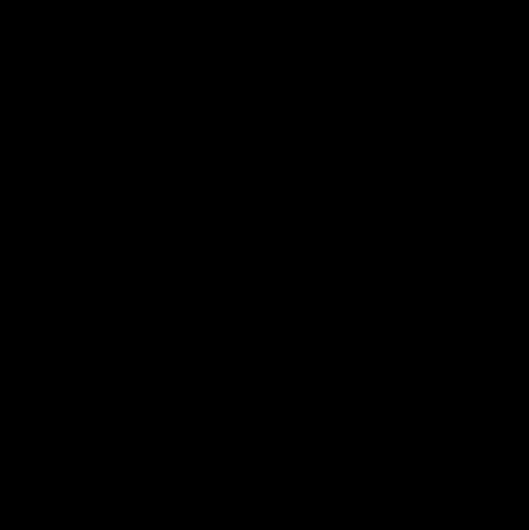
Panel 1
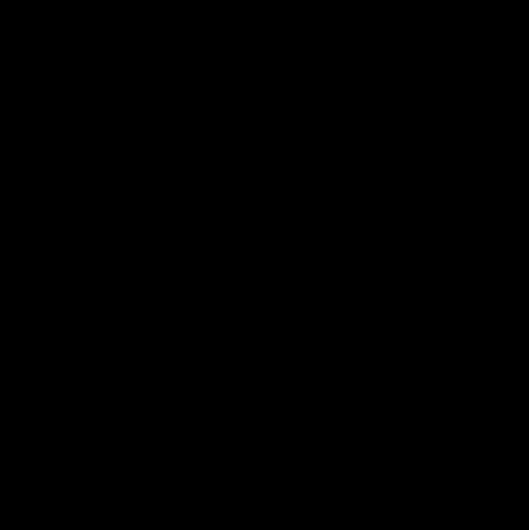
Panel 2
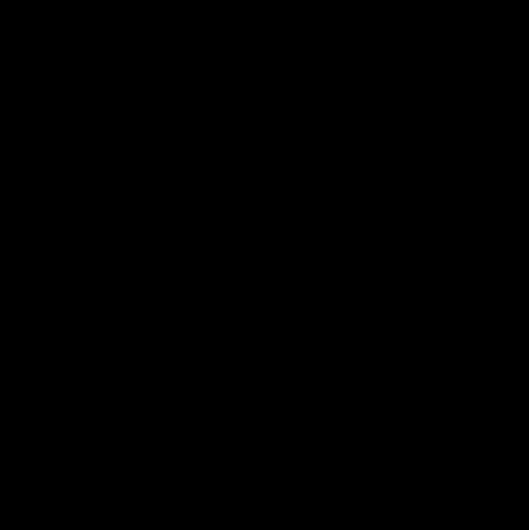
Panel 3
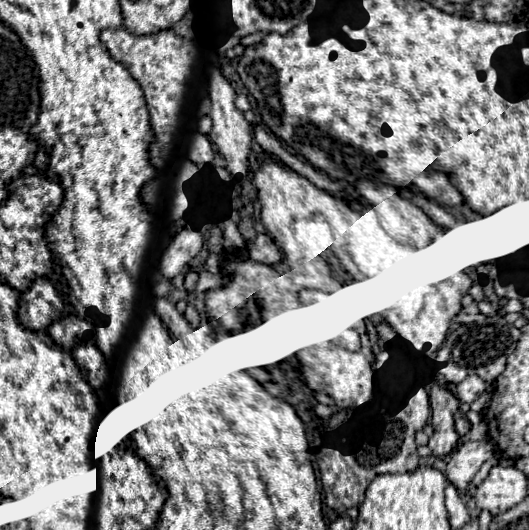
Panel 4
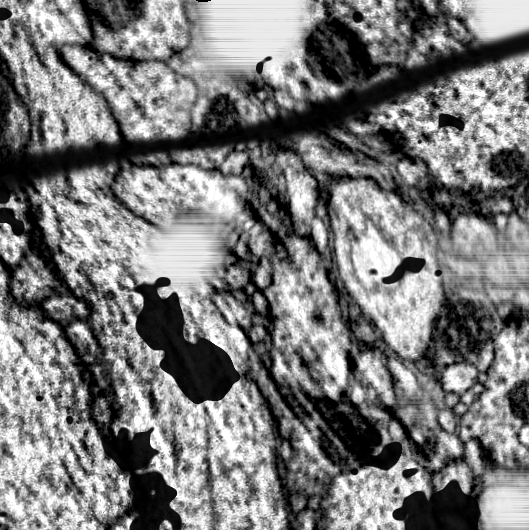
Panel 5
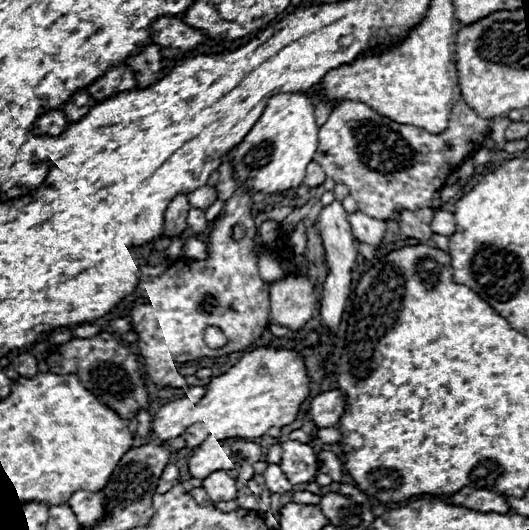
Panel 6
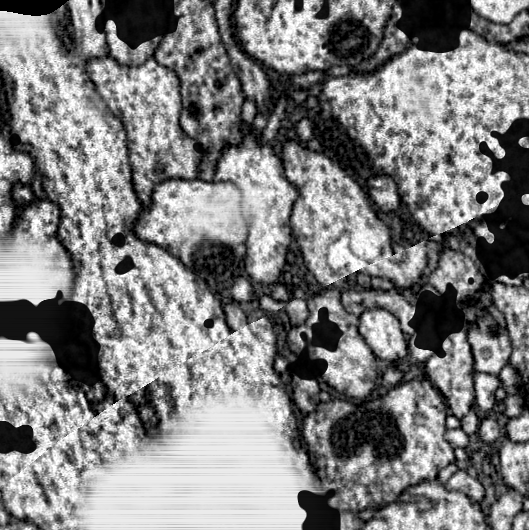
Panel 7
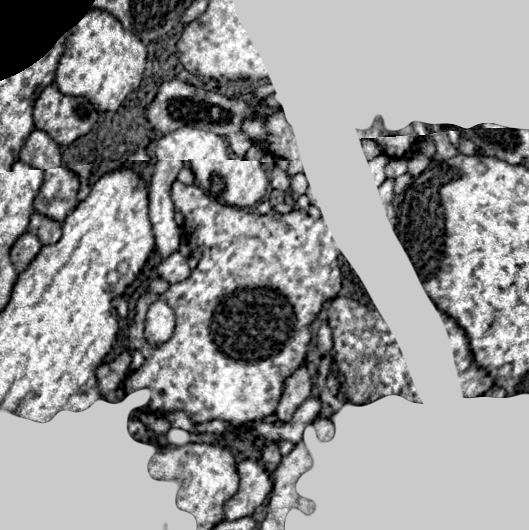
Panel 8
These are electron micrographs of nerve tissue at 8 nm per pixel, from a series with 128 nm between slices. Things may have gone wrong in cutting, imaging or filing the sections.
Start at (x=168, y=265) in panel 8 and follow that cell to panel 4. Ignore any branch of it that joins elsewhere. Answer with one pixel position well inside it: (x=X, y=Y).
(x=185, y=246)

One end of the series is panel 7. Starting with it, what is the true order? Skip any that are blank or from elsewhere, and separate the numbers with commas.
7, 4, 5, 6, 8

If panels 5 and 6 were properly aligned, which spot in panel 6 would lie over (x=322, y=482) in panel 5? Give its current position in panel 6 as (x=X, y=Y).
(x=67, y=374)

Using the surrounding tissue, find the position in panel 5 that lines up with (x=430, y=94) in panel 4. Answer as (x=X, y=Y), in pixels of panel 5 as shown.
(x=459, y=83)

